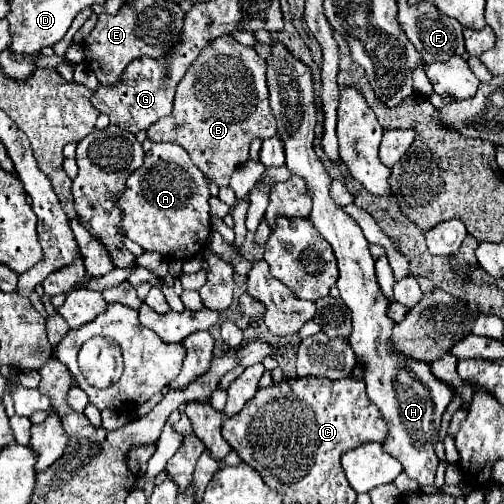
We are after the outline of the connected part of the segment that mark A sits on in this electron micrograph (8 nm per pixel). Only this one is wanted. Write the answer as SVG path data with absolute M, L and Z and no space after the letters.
M154 143L144 157L144 165L130 175L126 189L118 195L116 207L122 211L126 235L144 251L156 251L166 259L184 261L202 253L210 237L208 185L204 173L194 167L180 145Z

